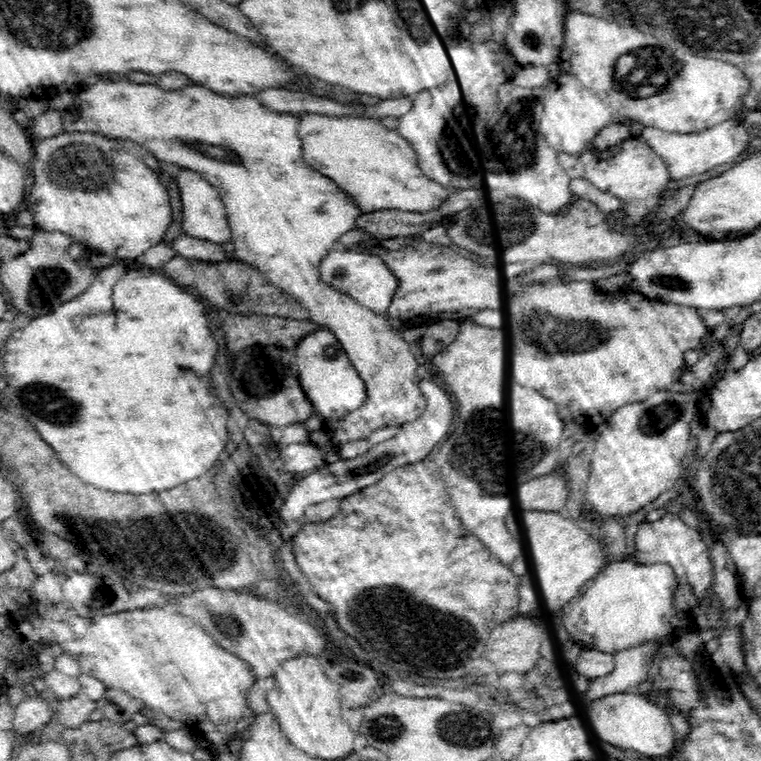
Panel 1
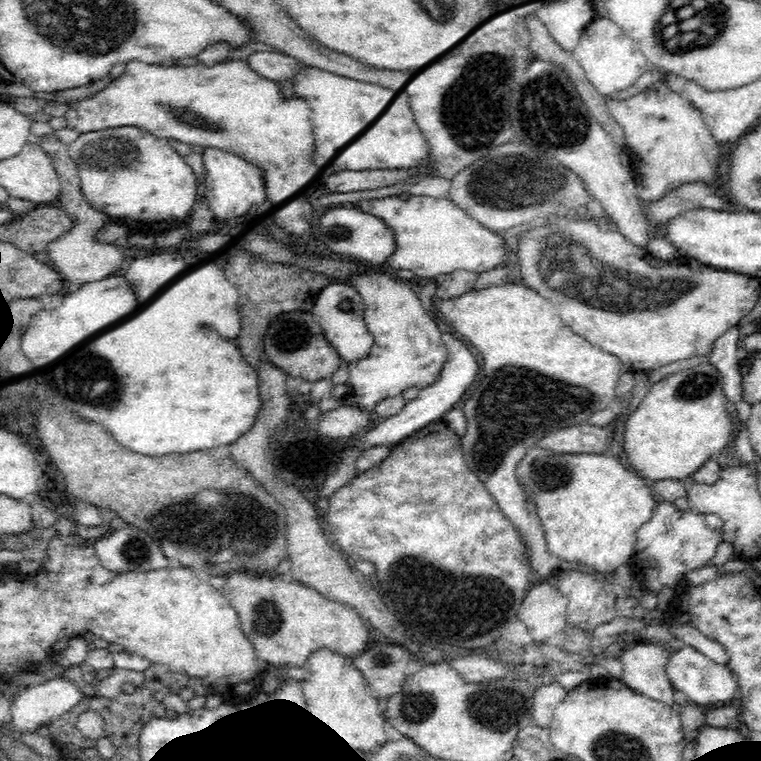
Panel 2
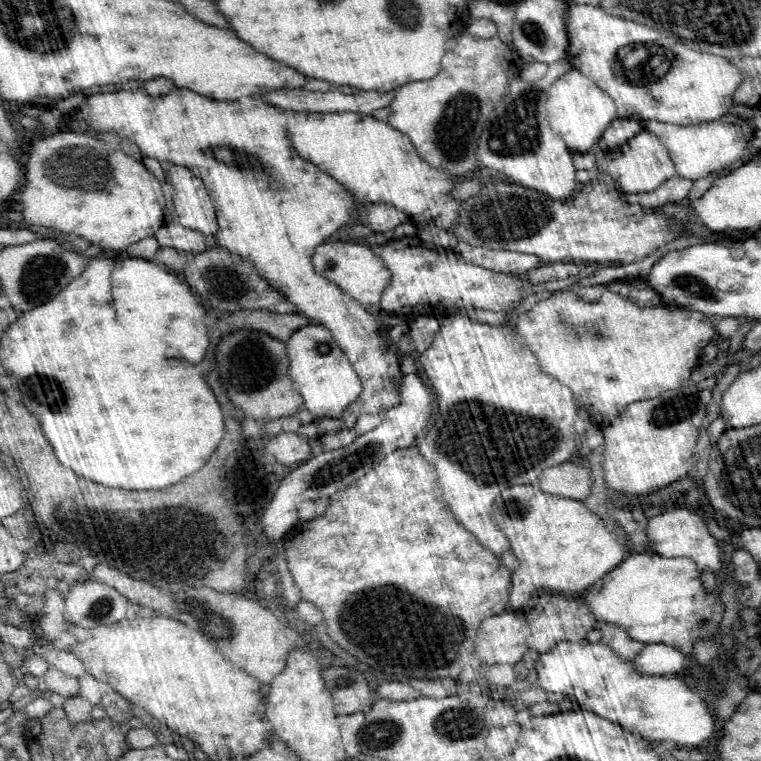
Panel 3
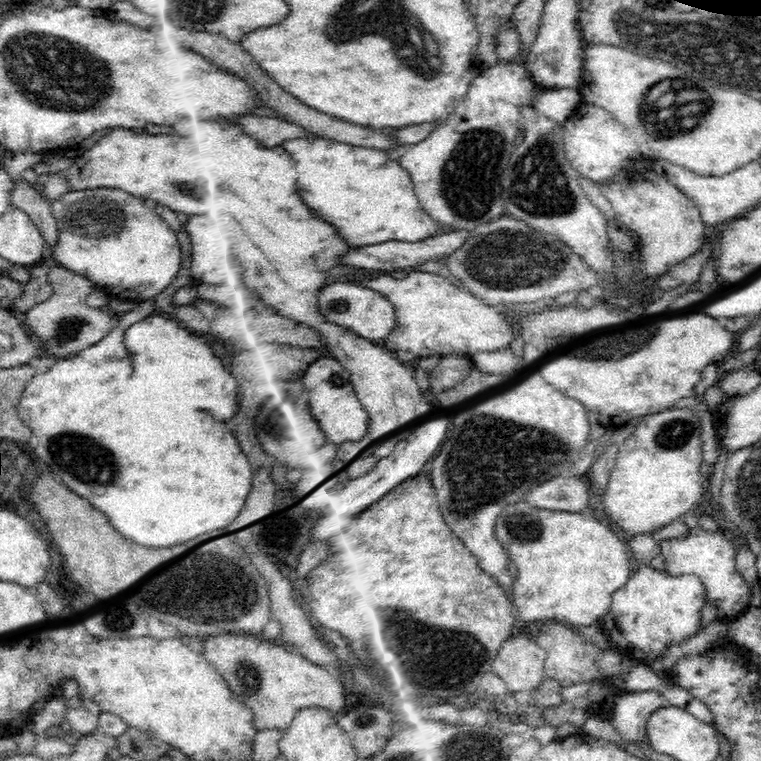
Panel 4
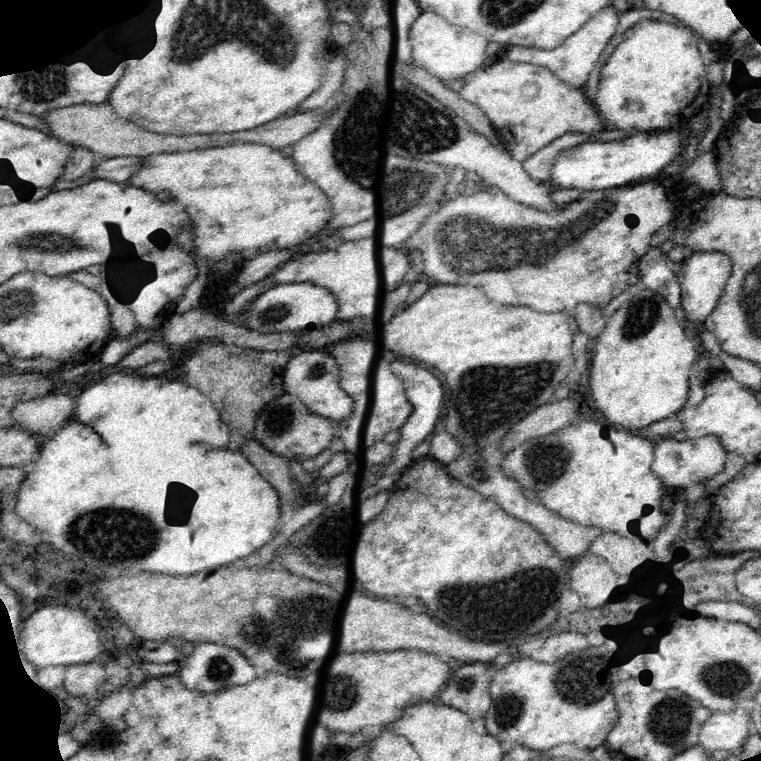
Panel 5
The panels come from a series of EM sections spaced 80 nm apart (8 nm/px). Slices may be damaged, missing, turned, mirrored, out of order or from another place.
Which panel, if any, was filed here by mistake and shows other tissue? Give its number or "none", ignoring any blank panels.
none

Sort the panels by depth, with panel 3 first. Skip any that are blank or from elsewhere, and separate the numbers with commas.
3, 1, 4, 2, 5

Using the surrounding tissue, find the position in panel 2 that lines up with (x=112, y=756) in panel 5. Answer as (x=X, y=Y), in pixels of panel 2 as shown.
(x=11, y=589)

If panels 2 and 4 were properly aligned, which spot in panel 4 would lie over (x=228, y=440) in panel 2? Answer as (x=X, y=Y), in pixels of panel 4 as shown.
(x=221, y=526)

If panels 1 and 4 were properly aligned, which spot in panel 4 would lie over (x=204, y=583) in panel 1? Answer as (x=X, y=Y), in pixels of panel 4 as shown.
(x=220, y=621)

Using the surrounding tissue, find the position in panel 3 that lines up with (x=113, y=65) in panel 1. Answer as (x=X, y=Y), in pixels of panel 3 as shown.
(x=106, y=72)

